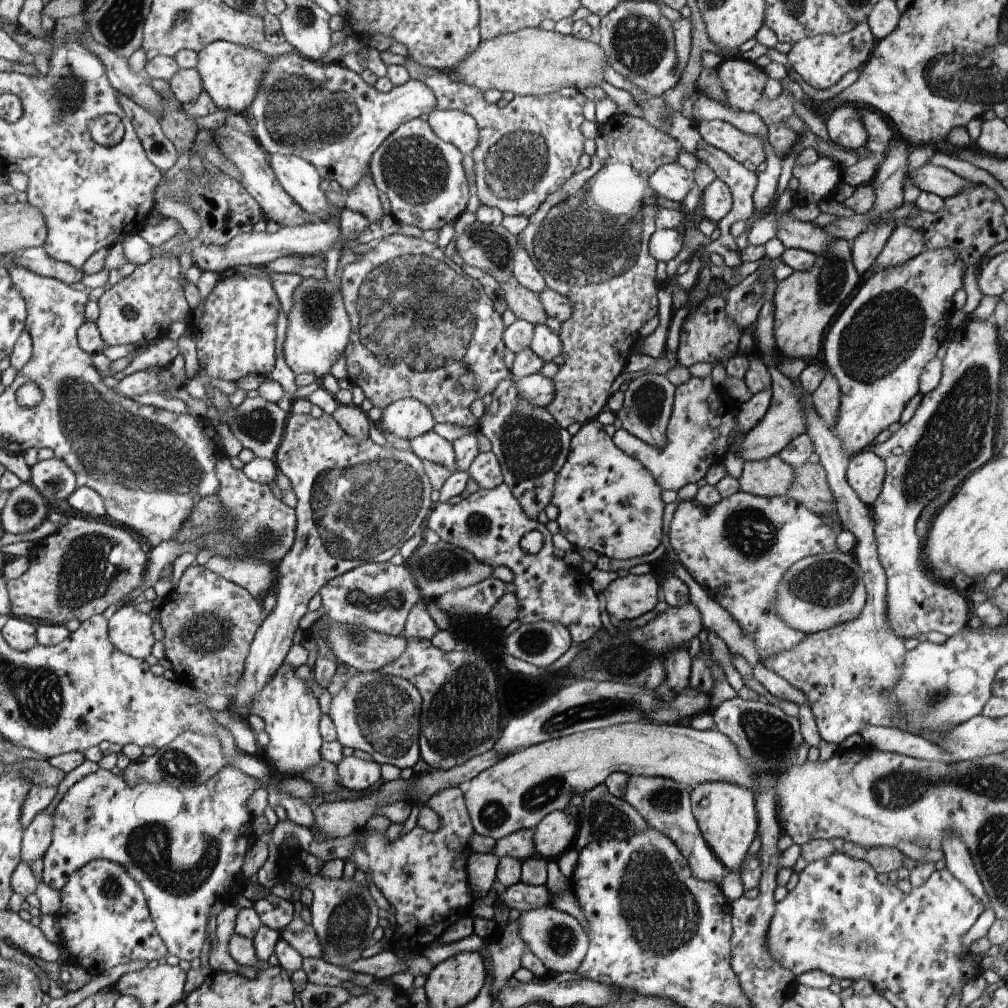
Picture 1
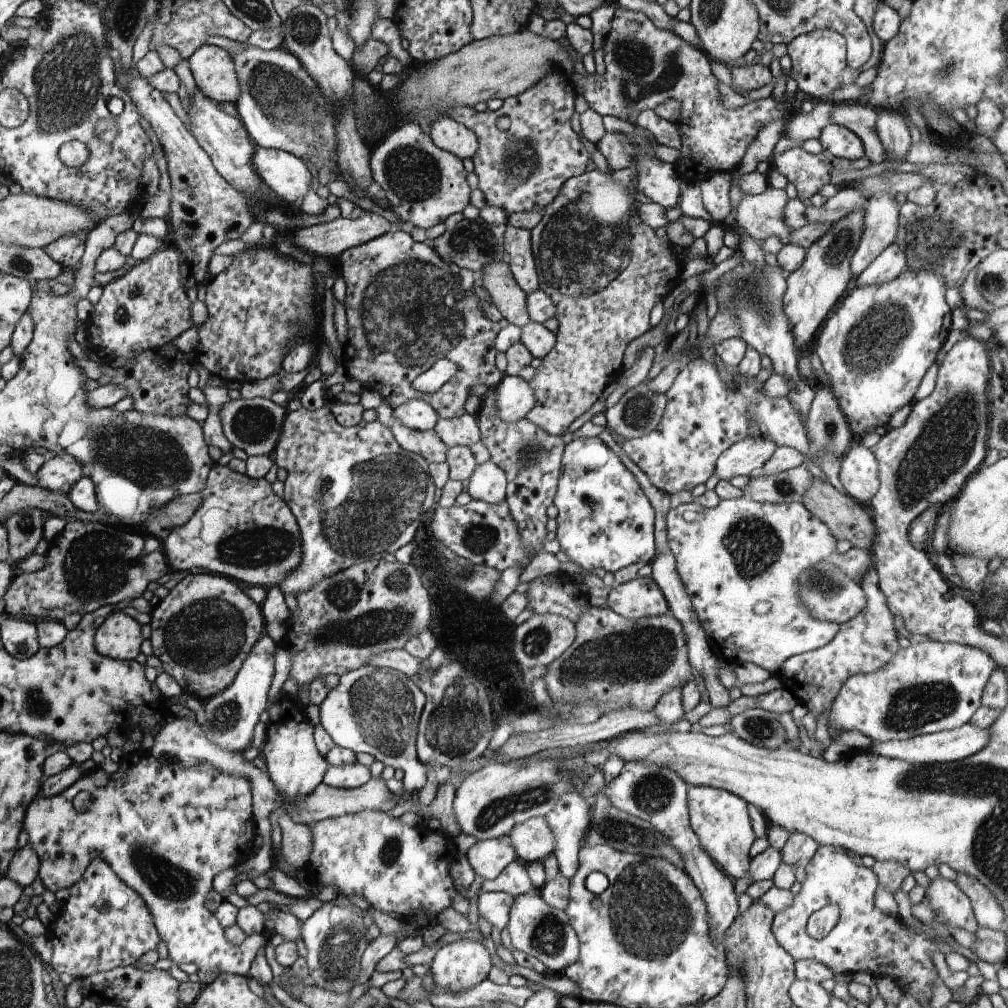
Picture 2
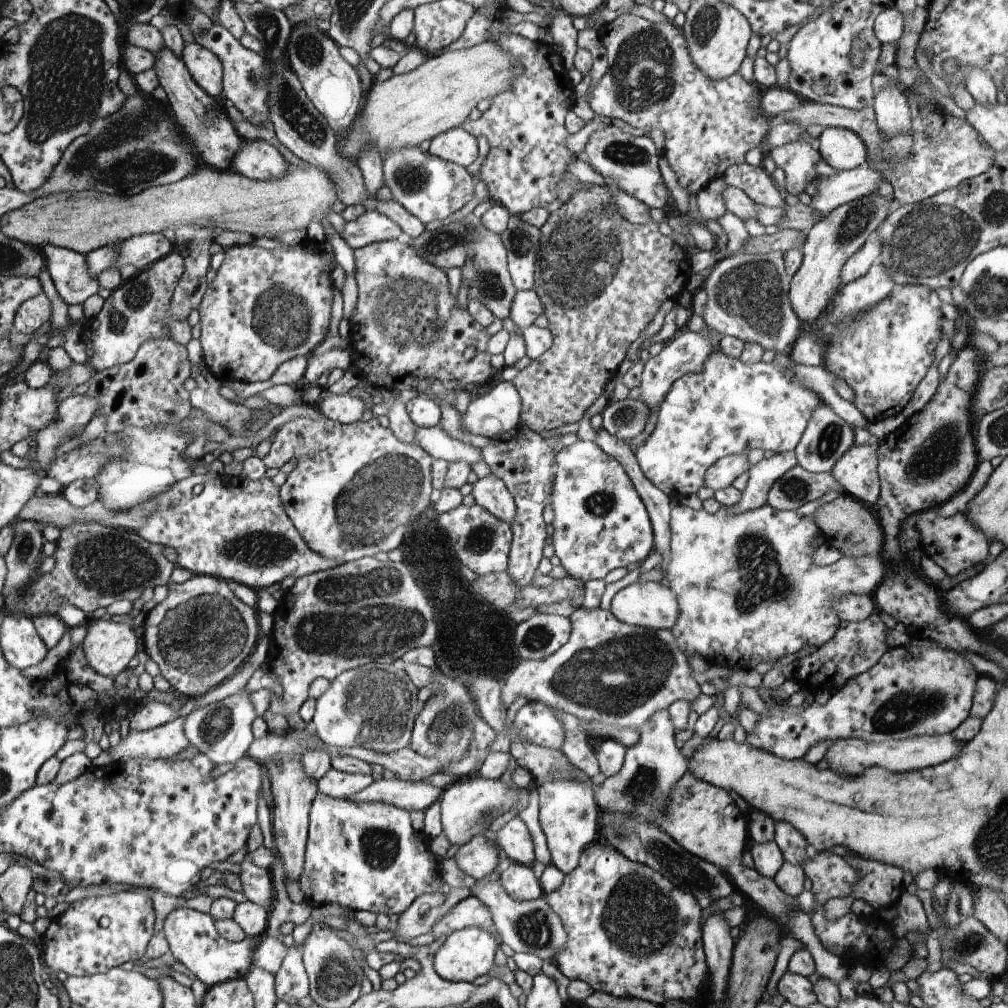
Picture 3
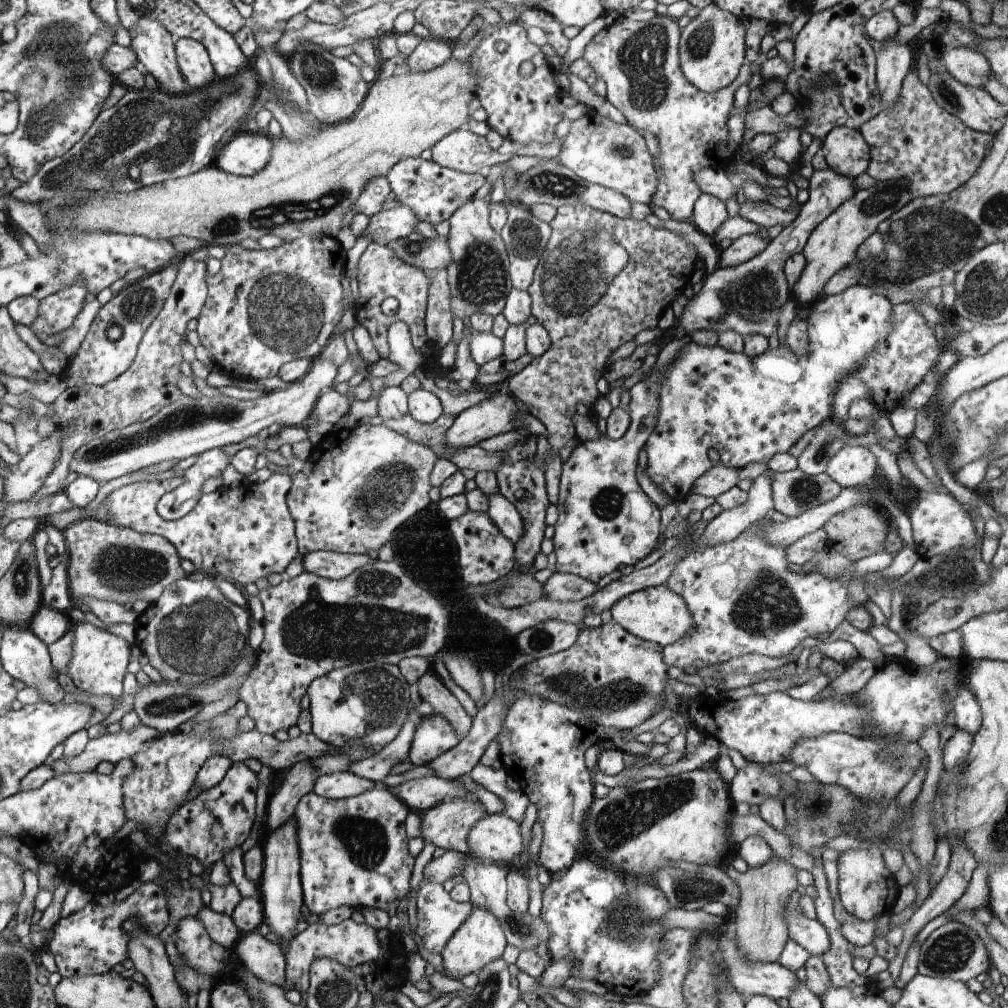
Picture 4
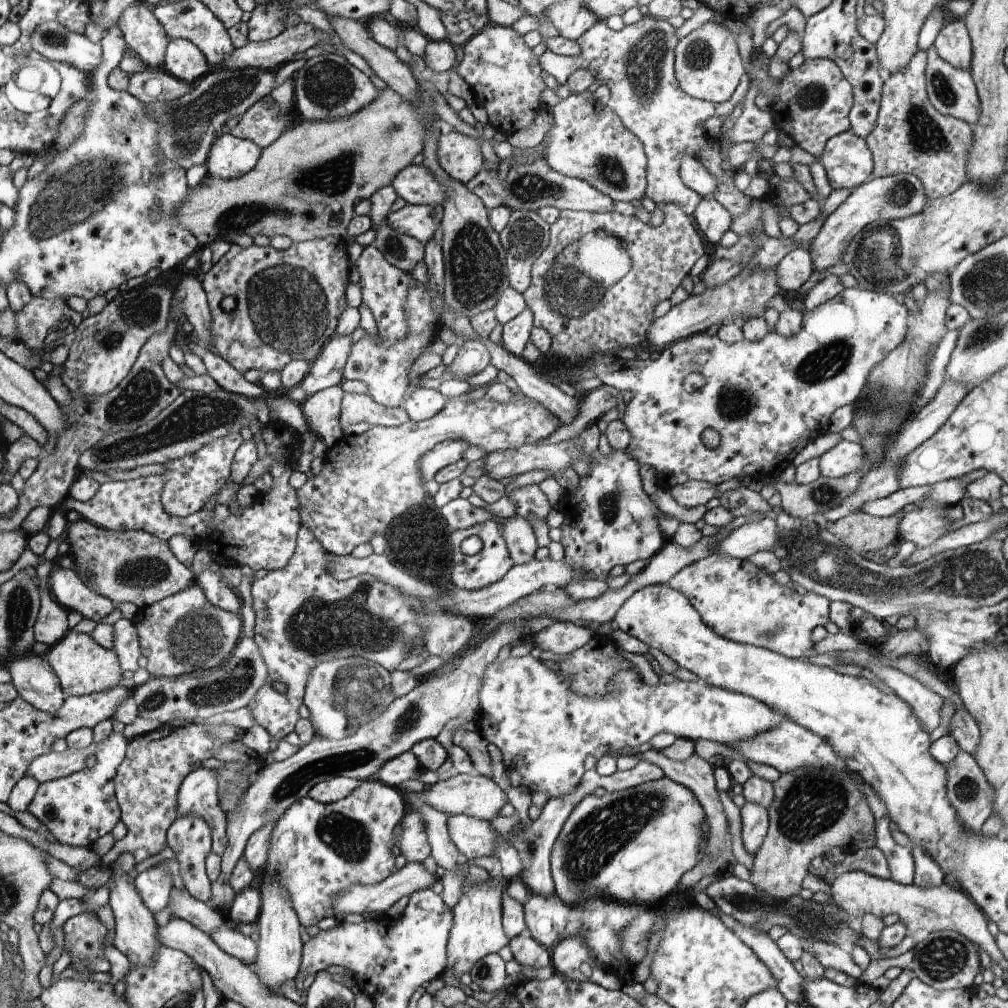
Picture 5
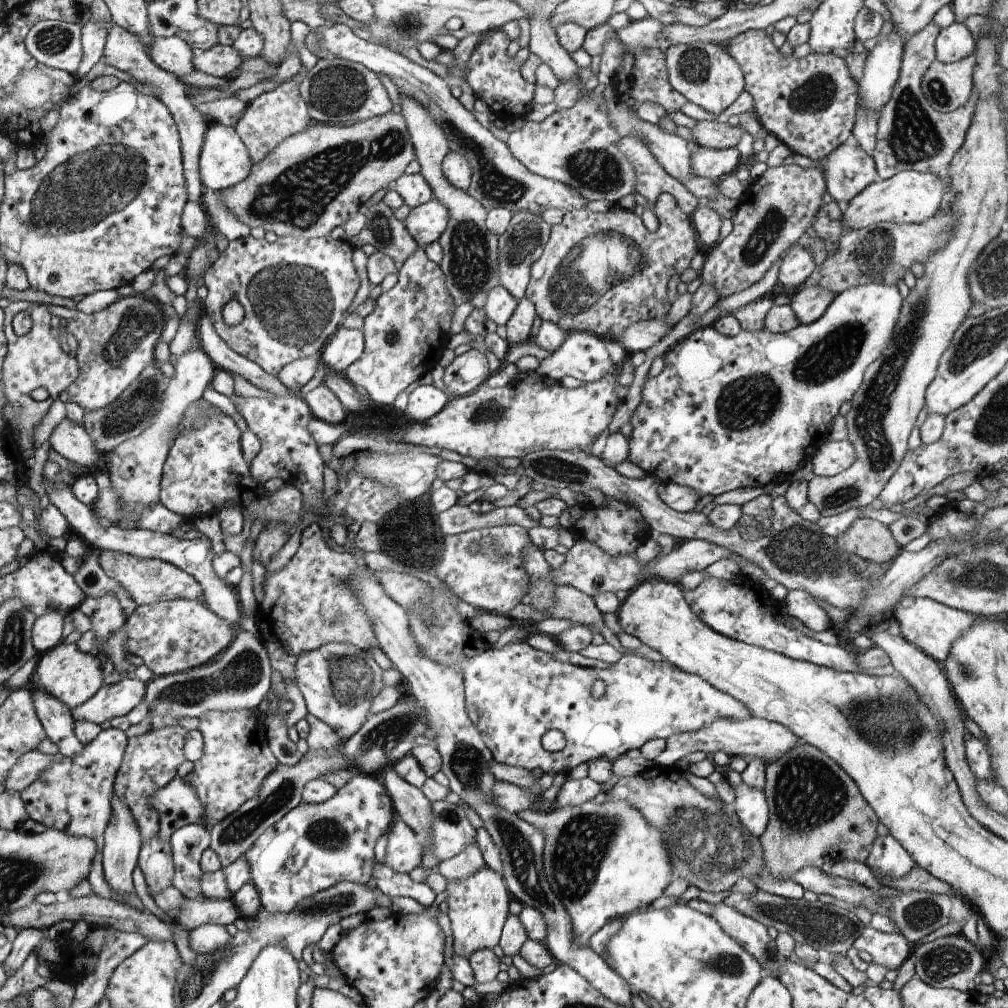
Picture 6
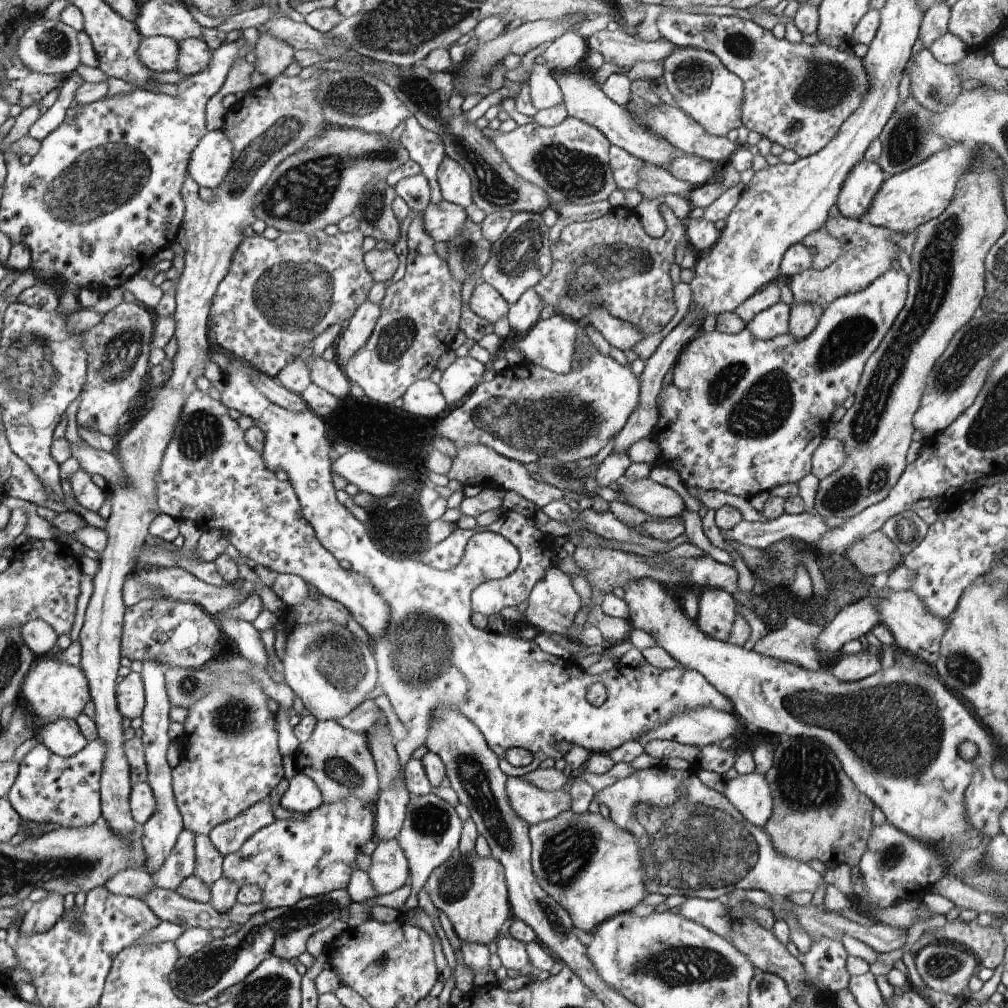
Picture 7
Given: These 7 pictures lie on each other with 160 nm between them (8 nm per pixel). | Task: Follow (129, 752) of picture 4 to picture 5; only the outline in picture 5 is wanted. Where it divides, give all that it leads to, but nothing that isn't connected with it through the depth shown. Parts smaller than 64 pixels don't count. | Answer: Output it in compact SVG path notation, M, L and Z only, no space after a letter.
M95 744L86 749L72 749L67 747L64 752L55 752L53 749L46 754L32 760L28 766L27 776L36 778L36 782L44 783L75 774L87 768L86 760L94 755Z

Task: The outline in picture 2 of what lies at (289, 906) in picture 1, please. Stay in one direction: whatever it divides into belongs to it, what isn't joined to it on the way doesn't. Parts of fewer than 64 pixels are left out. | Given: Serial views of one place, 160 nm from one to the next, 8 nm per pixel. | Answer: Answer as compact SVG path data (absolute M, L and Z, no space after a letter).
M140 751L132 753L132 755L138 755L138 758L128 758L120 762L120 767L114 774L108 774L106 770L97 766L92 771L84 774L76 780L76 783L72 784L69 788L66 788L64 792L55 796L39 796L32 800L32 803L26 808L27 815L24 816L23 830L28 834L28 844L34 848L34 852L38 854L39 858L39 877L44 883L44 887L50 890L52 893L56 893L62 888L69 888L78 884L83 876L87 874L88 868L91 866L92 860L97 857L102 858L104 862L107 862L107 866L112 869L112 872L123 881L124 884L134 889L139 896L143 897L143 900L148 900L148 907L152 908L152 916L156 916L156 929L160 928L159 936L161 940L166 943L168 947L169 959L173 963L193 963L197 966L198 971L205 972L207 974L219 971L219 974L234 974L234 976L246 976L251 971L252 962L254 962L257 952L260 948L265 947L268 944L269 936L274 933L274 922L269 918L271 912L276 912L276 906L272 908L264 908L265 927L267 934L258 934L253 936L247 936L246 940L240 944L240 946L232 945L227 940L226 930L219 924L219 920L216 920L216 916L212 912L206 910L204 906L204 900L208 896L208 892L212 890L212 878L238 862L238 836L244 834L246 838L246 844L250 844L250 832L254 832L254 822L252 822L252 784L250 780L246 780L244 776L234 776L234 774L226 774L226 772L220 772L216 770L212 764L208 762L202 762L194 764L190 768L185 767L173 767L172 765L163 764L159 759L154 758L150 752Z

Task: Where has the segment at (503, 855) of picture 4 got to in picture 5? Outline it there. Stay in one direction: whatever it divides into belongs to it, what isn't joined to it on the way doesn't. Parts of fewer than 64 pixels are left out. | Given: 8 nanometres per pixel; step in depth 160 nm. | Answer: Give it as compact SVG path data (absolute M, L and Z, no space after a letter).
M462 814L447 816L447 830L454 846L469 860L494 854L496 838L501 835L490 826L490 821Z

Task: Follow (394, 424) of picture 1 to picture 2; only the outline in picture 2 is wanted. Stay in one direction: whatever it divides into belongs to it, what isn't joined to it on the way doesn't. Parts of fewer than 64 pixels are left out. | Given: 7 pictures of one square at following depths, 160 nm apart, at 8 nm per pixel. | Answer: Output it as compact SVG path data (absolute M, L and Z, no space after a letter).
M411 399L393 410L393 417L400 418L404 426L420 431L430 431L436 427L439 417L426 400Z

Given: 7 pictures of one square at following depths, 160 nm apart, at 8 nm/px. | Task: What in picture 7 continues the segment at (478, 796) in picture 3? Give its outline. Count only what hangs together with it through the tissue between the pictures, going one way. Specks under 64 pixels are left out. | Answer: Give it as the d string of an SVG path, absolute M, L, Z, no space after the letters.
M397 838L378 841L377 848L371 854L371 858L372 865L367 873L374 888L378 891L377 896L394 892L394 890L398 890L398 888L409 882L408 859L406 858Z

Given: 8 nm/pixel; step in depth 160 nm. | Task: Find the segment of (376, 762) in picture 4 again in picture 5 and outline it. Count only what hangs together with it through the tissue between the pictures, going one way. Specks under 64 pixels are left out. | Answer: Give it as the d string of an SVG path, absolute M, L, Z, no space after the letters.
M406 751L402 752L400 756L388 760L388 762L372 776L372 779L380 780L380 782L384 782L386 785L398 788L404 781L420 778L421 772L423 772L423 770L414 752Z

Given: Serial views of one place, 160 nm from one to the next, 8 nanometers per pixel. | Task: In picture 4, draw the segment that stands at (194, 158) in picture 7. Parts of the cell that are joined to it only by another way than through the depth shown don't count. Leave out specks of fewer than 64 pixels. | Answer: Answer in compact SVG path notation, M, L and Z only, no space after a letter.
M243 129L232 141L227 140L220 150L216 166L234 175L252 176L260 172L272 157L272 139L259 132Z

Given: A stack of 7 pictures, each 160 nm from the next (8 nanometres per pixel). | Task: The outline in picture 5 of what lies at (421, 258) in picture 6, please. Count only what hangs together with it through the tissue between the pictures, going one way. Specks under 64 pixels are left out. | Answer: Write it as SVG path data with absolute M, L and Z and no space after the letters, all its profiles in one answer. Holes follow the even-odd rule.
M412 276L412 284L406 296L406 314L408 314L408 324L410 332L402 338L396 340L392 346L384 346L379 334L373 336L365 332L364 336L352 346L352 352L348 354L348 360L344 366L343 379L359 380L368 386L371 398L376 402L388 407L400 407L406 386L408 386L408 372L414 360L418 360L424 350L428 348L428 342L434 334L434 318L436 318L436 306L432 304L432 296L428 296L428 288L422 282ZM372 337L378 337L375 341ZM381 340L381 341L380 341Z

